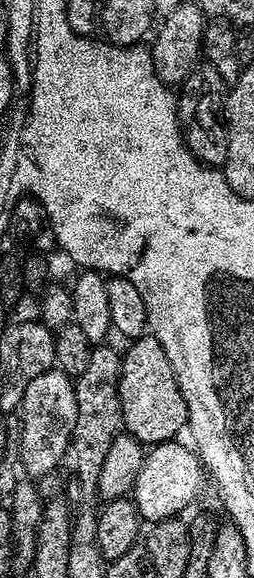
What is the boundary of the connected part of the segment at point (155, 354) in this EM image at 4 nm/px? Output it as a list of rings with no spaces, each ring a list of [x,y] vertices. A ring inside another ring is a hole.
[[[151,334],[141,335],[137,339],[134,339],[132,343],[130,343],[128,346],[130,346],[130,348],[127,350],[124,349],[121,358],[121,373],[119,374],[119,402],[121,403],[121,422],[124,431],[128,433],[128,435],[133,436],[143,446],[170,443],[170,441],[172,441],[174,438],[180,437],[177,436],[180,434],[180,432],[184,433],[186,431],[189,422],[189,411],[187,410],[187,402],[185,401],[185,399],[183,398],[183,394],[179,390],[179,382],[175,378],[171,362],[167,362],[167,354],[163,354],[163,346]]]

